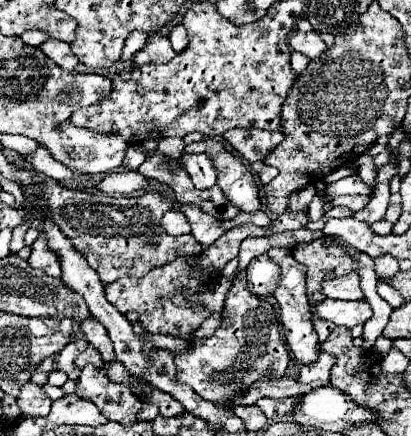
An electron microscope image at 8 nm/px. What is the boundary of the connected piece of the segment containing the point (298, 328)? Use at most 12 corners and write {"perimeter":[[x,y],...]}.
{"perimeter":[[289,248],[267,256],[281,266],[273,292],[285,342],[301,364],[319,356],[305,294],[305,268]]}

